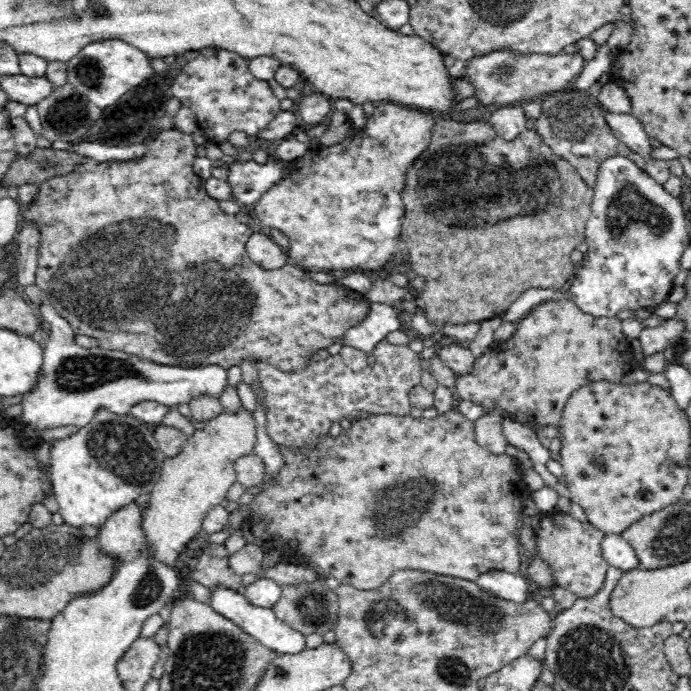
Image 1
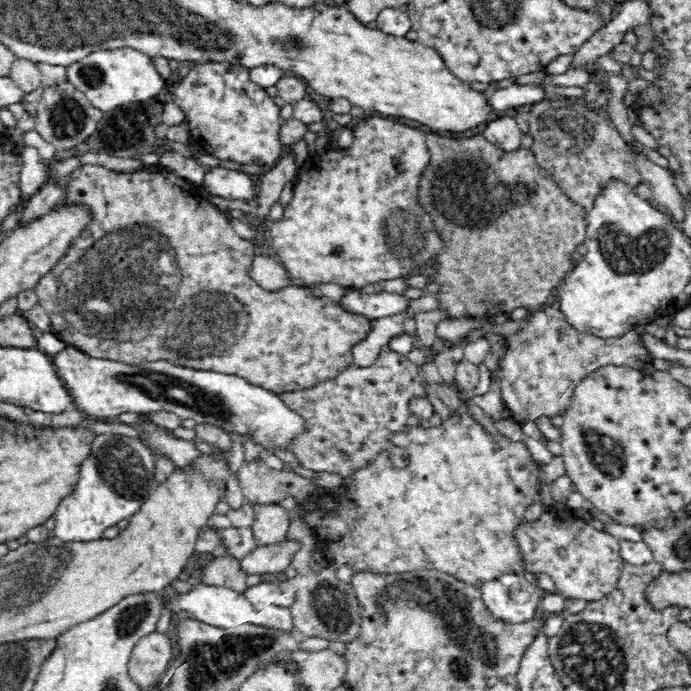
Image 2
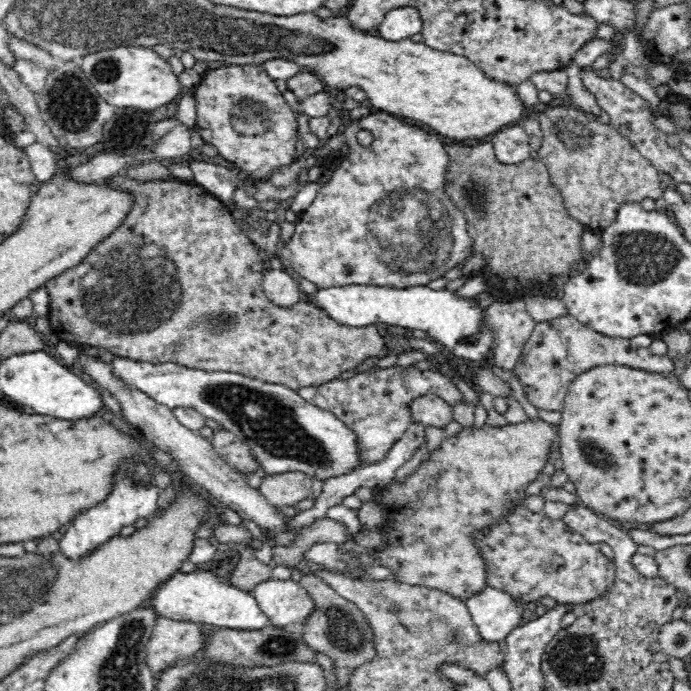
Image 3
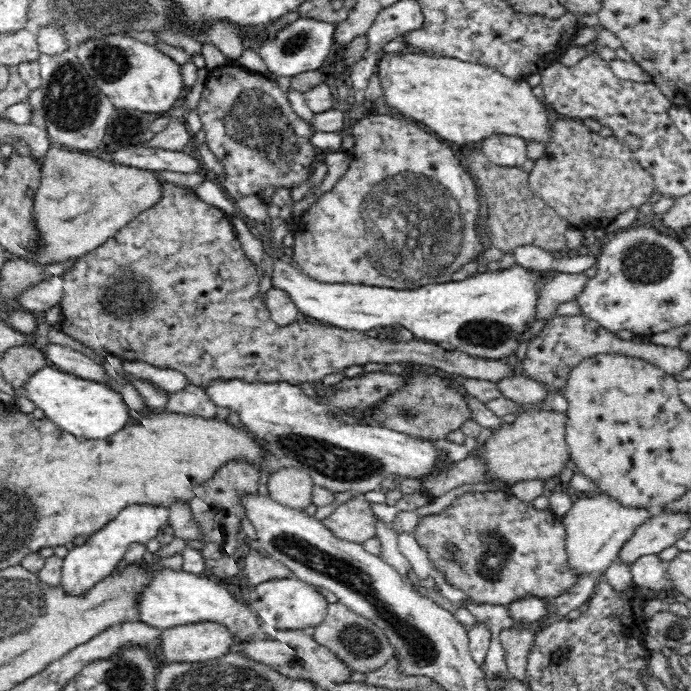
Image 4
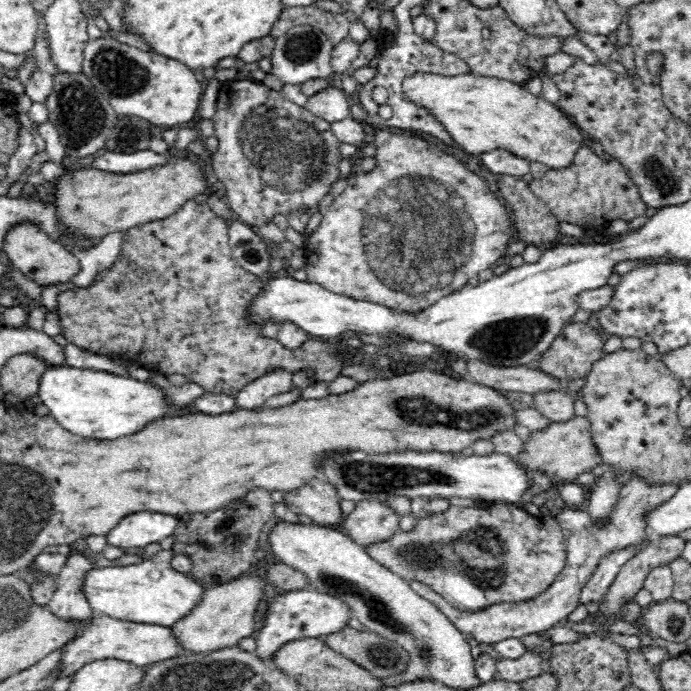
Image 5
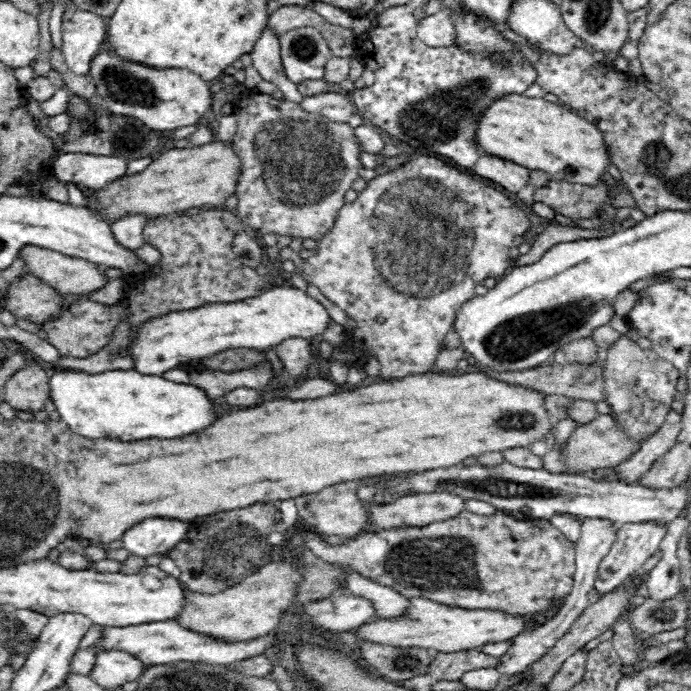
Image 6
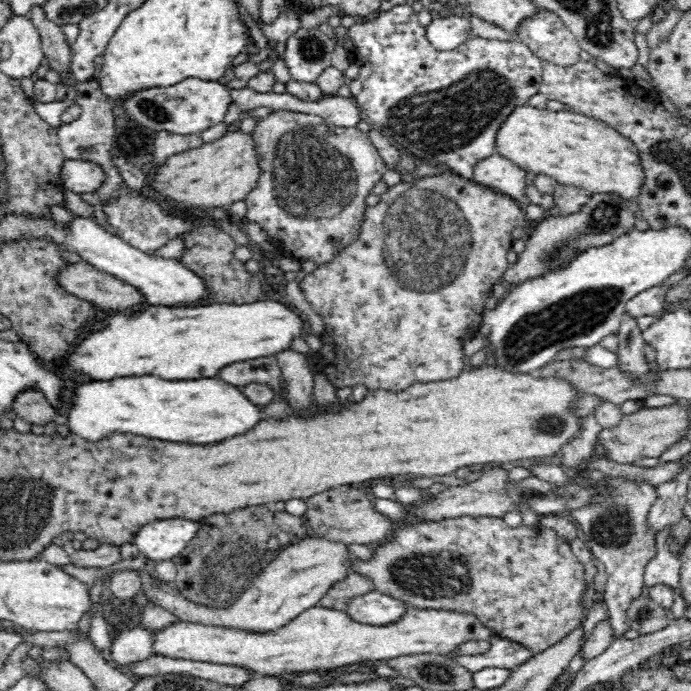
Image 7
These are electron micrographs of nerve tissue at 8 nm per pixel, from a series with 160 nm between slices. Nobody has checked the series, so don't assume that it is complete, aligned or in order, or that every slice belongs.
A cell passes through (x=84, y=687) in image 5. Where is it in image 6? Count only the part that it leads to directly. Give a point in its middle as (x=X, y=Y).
(x=113, y=668)

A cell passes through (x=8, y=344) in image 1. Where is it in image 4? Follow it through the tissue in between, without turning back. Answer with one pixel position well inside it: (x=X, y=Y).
(x=86, y=408)

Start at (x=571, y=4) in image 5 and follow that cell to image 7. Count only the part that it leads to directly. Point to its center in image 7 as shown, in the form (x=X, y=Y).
(x=585, y=0)

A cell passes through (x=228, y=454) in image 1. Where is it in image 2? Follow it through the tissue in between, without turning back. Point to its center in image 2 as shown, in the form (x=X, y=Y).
(x=36, y=592)

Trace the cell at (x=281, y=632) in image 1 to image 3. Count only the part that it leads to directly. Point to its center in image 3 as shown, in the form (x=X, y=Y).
(x=198, y=596)

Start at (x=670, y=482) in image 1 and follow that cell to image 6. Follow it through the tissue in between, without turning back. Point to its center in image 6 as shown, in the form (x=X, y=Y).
(x=640, y=386)

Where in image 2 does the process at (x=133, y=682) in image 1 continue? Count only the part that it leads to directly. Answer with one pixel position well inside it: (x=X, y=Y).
(x=150, y=658)

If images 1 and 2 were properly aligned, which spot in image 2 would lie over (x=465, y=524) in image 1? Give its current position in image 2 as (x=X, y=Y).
(x=471, y=520)

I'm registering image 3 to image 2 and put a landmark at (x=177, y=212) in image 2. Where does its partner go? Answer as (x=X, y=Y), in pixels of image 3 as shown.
(x=183, y=208)

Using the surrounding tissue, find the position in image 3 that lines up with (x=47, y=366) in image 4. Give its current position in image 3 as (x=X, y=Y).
(x=43, y=361)

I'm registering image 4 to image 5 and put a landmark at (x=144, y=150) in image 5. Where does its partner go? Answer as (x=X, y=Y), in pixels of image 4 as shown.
(x=140, y=145)

